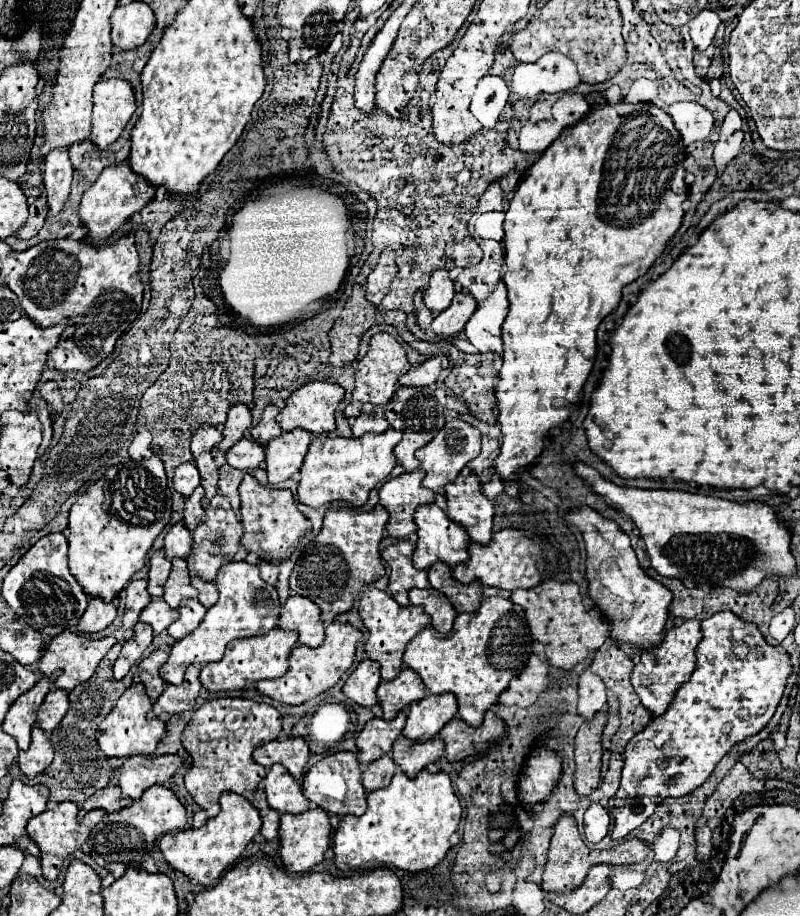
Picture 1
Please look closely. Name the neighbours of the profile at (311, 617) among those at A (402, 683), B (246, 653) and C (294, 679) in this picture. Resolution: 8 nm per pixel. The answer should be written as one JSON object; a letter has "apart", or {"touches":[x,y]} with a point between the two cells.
{"A":"apart","B":{"touches":[291,631]},"C":{"touches":[317,646]}}

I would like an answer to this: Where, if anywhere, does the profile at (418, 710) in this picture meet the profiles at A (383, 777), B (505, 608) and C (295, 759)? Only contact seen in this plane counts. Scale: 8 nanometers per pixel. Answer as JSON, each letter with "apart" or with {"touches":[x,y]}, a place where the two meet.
{"A":"apart","B":{"touches":[451,693]},"C":"apart"}

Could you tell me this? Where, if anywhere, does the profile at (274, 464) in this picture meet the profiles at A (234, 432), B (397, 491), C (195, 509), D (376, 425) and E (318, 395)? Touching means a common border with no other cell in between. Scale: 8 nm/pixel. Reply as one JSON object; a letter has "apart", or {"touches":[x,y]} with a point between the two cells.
{"A":"apart","B":"apart","C":"apart","D":"apart","E":{"touches":[298,428]}}

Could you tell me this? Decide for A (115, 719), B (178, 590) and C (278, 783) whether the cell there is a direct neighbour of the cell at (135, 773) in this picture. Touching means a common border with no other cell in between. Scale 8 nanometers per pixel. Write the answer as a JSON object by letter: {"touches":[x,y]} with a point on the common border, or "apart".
{"A":{"touches":[137,755]},"B":"apart","C":"apart"}

